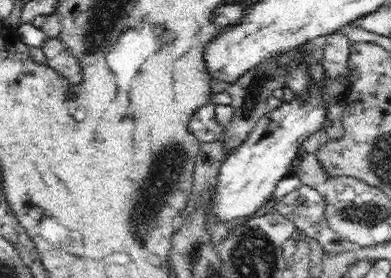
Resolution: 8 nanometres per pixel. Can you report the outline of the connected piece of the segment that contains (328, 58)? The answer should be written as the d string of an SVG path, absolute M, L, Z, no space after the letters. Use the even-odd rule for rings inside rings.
M343 29L333 34L327 34L323 44L322 65L325 69L325 76L341 81L348 76L348 56L350 55L350 40Z

